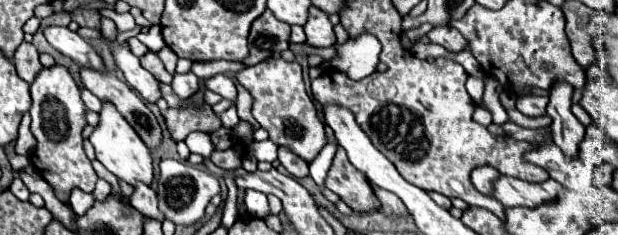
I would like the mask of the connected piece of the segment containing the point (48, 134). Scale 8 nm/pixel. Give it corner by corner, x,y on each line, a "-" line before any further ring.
63,66
43,68
35,82
31,84
31,132
37,138
37,148
31,156
31,164
43,176
43,180
53,188
55,196
67,204
73,188
91,192
95,188
97,176
83,150
83,128
87,126
85,114
87,106
81,100
81,90

